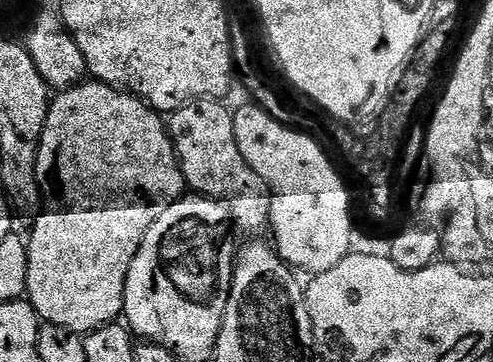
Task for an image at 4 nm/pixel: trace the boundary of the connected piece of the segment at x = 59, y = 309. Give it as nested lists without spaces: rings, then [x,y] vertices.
[[[84,80],[78,86],[56,93],[50,99],[43,139],[37,152],[35,171],[41,191],[41,209],[38,211],[40,214],[35,218],[35,227],[32,228],[31,234],[29,233],[27,238],[29,280],[25,298],[38,312],[44,323],[57,324],[61,328],[69,328],[69,332],[86,336],[99,330],[102,326],[112,325],[122,315],[125,280],[129,276],[129,268],[145,240],[145,232],[149,232],[149,228],[153,228],[153,224],[157,224],[157,220],[161,220],[165,208],[169,208],[177,199],[184,197],[188,185],[183,178],[183,170],[179,167],[179,155],[175,153],[175,145],[171,142],[168,123],[142,98],[137,98],[134,94],[118,86],[108,86],[106,82]]]

